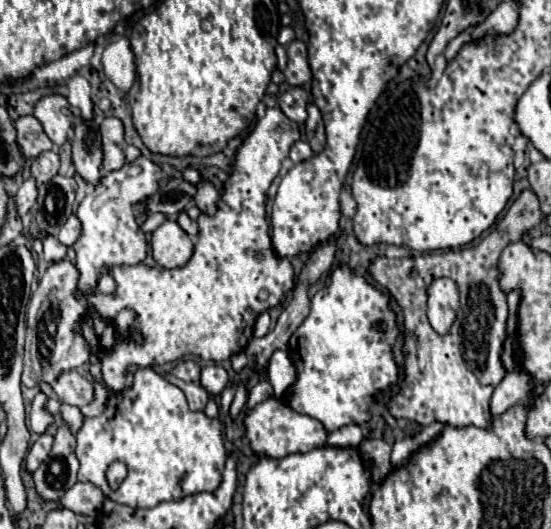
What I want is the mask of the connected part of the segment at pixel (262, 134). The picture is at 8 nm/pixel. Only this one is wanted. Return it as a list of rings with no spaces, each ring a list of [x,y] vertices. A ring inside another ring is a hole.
[[[268,108],[266,116],[256,122],[256,128],[244,140],[240,150],[236,152],[236,168],[230,180],[224,184],[224,194],[218,200],[218,212],[214,216],[200,214],[198,226],[200,236],[194,246],[194,254],[184,268],[174,270],[158,270],[146,264],[136,266],[118,266],[112,270],[112,276],[118,284],[116,296],[106,294],[92,294],[88,304],[94,308],[96,314],[102,318],[116,318],[122,308],[136,310],[138,318],[130,326],[130,330],[140,330],[146,336],[144,344],[132,342],[126,338],[120,342],[106,358],[102,358],[102,376],[112,390],[124,388],[126,370],[136,364],[140,368],[148,366],[162,366],[164,362],[178,362],[182,356],[198,356],[202,360],[222,362],[230,356],[242,352],[252,338],[252,328],[260,312],[276,306],[280,298],[294,288],[294,270],[288,258],[280,258],[274,252],[270,240],[270,226],[264,218],[264,198],[270,182],[280,170],[282,160],[288,156],[290,146],[300,140],[300,130],[296,130],[296,122],[286,118],[280,108]]]

